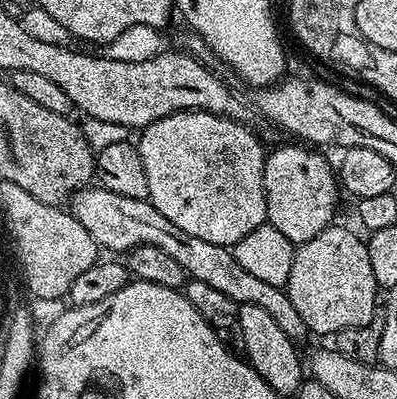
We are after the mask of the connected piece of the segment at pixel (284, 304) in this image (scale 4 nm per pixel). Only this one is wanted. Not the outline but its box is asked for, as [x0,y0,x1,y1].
[71,184,310,340]

